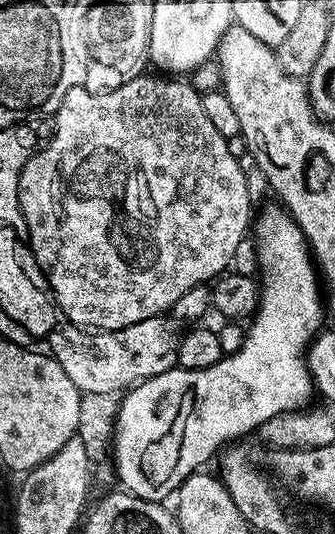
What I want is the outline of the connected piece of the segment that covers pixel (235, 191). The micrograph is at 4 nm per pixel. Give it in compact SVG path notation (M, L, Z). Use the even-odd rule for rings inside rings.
M144 74L133 78L129 82L125 82L116 88L108 88L106 90L92 90L90 88L74 88L69 90L69 94L65 94L65 98L61 102L61 106L53 113L53 121L55 120L55 133L51 136L51 141L34 154L28 155L25 166L19 175L19 205L21 206L21 214L27 223L27 239L26 243L31 249L31 253L35 256L37 266L45 274L47 285L51 288L51 295L55 298L58 311L65 315L66 323L76 324L79 328L88 330L98 330L100 332L112 332L113 330L121 330L125 326L133 326L137 322L141 322L145 318L153 318L170 313L172 306L177 303L185 293L194 288L206 285L208 282L214 281L216 278L224 275L232 267L231 259L239 252L239 247L243 244L243 239L249 236L249 229L253 224L253 212L251 216L251 192L247 189L247 176L243 173L241 165L235 161L235 156L231 153L228 137L217 134L213 122L209 122L209 118L205 115L205 106L200 89L195 89L193 85L186 84L183 78L168 78L163 74L155 74L159 76L150 76Z

